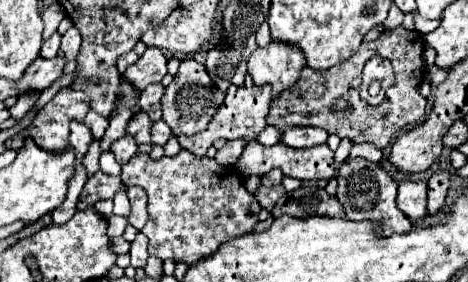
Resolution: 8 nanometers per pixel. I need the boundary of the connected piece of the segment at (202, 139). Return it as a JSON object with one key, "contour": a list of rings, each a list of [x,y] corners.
{"contour":[[[230,86],[228,92],[226,92],[226,98],[222,102],[222,106],[216,110],[216,114],[212,116],[208,128],[204,132],[198,132],[194,136],[178,136],[178,142],[182,148],[190,150],[194,156],[202,158],[206,156],[206,150],[212,146],[212,142],[216,138],[226,138],[226,140],[236,140],[236,138],[242,138],[246,144],[250,140],[256,140],[260,130],[266,128],[266,116],[268,116],[268,104],[270,104],[270,90],[268,88],[258,88],[258,86],[252,86],[252,88],[234,88]]]}

